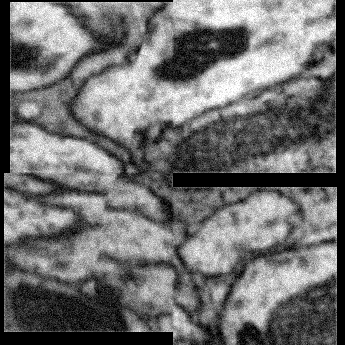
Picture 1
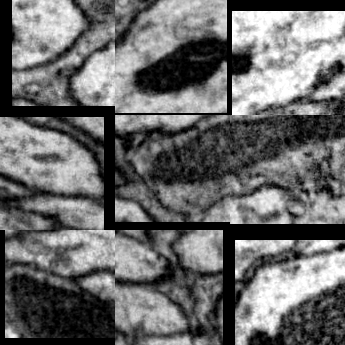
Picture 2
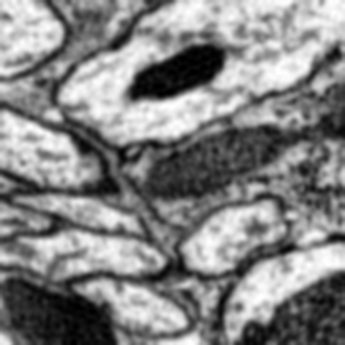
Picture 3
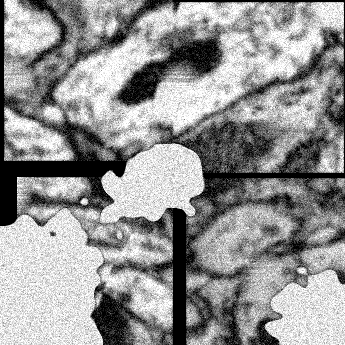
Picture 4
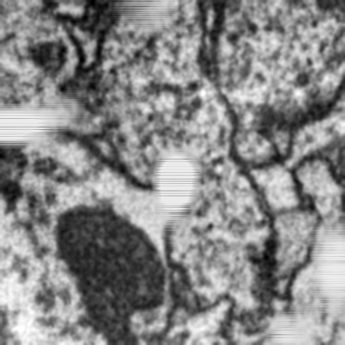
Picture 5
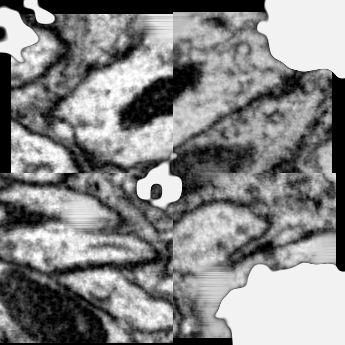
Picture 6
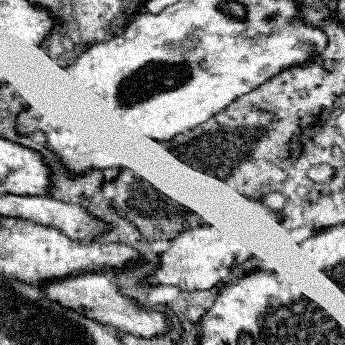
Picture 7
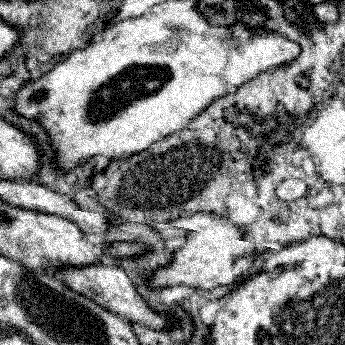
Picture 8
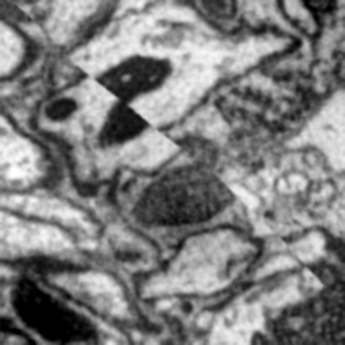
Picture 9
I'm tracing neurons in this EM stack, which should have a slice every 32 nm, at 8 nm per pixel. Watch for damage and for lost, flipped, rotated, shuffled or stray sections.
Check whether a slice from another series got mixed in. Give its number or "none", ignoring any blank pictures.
5

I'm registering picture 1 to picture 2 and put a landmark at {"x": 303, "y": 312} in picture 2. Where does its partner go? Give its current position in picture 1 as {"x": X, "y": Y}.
{"x": 292, "y": 307}

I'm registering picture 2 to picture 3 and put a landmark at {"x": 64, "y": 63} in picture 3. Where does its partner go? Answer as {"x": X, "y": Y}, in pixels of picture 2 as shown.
{"x": 76, "y": 53}

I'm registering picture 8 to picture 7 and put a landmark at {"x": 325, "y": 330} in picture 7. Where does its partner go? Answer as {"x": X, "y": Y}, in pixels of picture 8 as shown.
{"x": 344, "y": 326}

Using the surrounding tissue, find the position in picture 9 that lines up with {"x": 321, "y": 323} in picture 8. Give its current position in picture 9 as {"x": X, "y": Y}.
{"x": 319, "y": 330}

